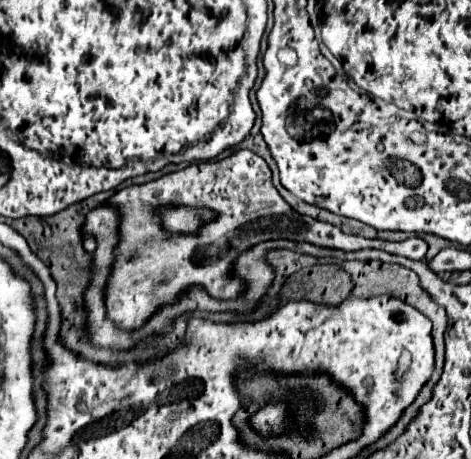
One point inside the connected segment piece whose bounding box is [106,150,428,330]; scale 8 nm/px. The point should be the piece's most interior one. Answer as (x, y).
(250, 210)

